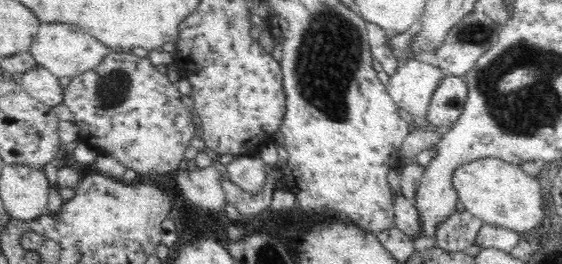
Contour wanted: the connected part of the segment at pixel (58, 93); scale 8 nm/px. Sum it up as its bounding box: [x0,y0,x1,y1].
[18,66,65,107]

